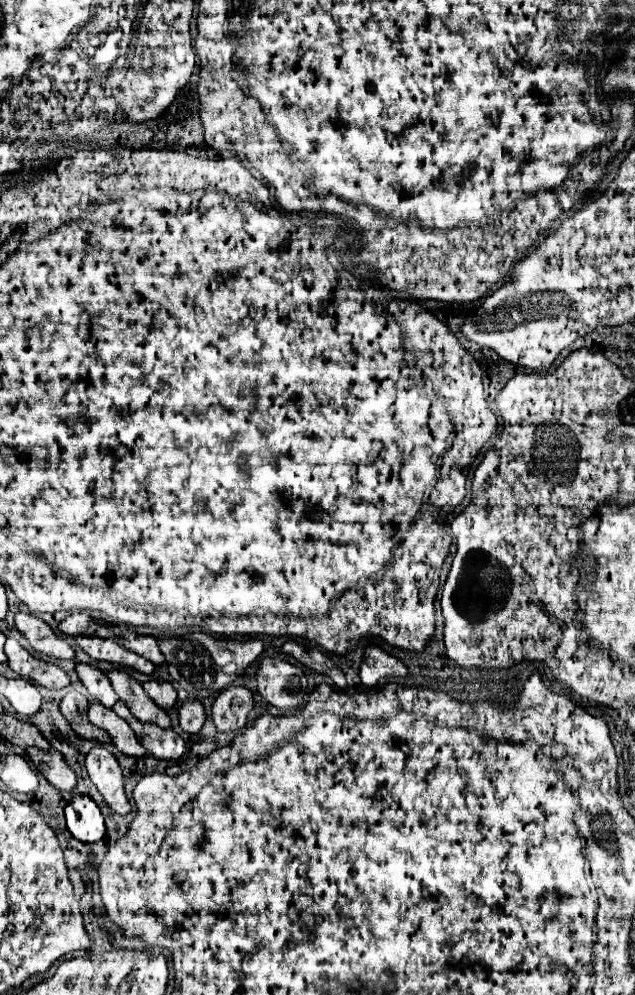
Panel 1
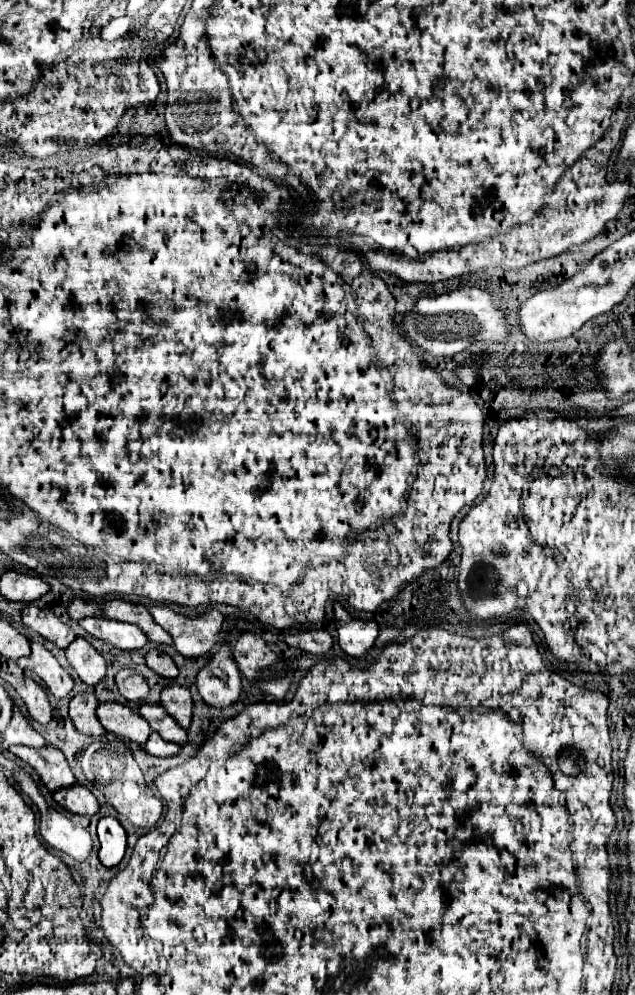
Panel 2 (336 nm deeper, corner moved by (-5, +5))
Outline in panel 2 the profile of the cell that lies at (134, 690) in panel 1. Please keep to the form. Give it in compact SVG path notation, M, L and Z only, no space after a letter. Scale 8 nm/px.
M124 668L116 674L116 686L120 694L130 702L146 700L150 694L150 686L142 674L138 674L134 668Z

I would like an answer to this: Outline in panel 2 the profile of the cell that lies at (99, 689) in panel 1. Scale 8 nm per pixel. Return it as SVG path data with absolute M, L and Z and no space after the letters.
M76 638L68 648L66 648L66 658L70 666L76 670L80 680L88 686L96 686L98 682L104 680L106 676L106 660L102 658L96 648L86 642L84 638Z

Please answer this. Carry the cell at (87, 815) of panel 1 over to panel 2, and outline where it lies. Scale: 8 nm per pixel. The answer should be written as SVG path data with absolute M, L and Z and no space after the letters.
M102 816L98 822L98 858L104 866L116 866L120 864L124 852L126 852L126 830L114 816Z

